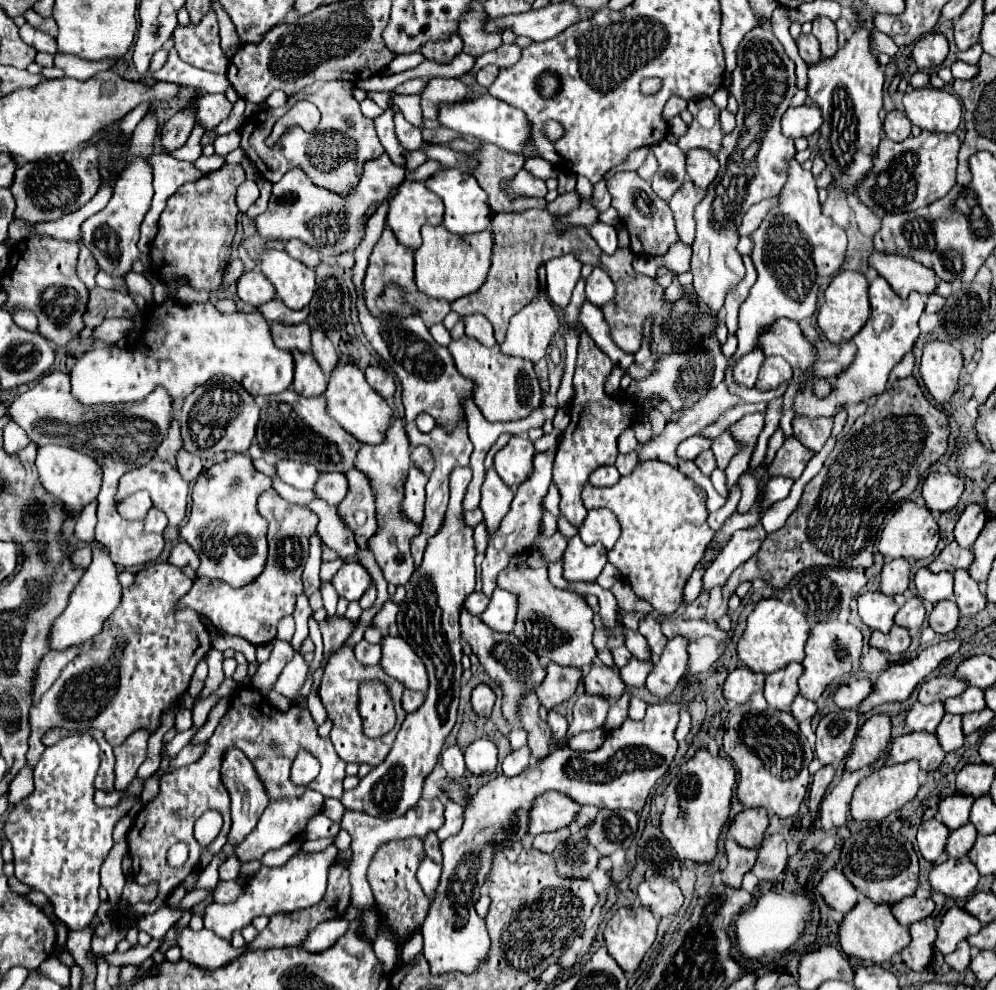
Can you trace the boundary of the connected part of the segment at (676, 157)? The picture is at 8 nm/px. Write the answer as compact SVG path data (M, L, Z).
M661 140L659 144L655 144L653 152L659 162L659 168L651 180L651 188L655 190L655 194L659 198L669 200L681 188L681 184L687 180L685 154L667 140Z

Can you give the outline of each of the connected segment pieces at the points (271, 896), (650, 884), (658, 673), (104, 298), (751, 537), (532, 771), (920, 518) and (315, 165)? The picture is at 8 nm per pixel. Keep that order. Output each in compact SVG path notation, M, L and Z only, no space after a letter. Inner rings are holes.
M331 844L325 850L313 852L313 854L297 852L289 862L285 862L283 866L277 866L277 868L261 866L251 876L251 880L245 884L241 896L235 902L231 902L231 904L213 902L205 910L205 918L203 918L205 928L213 930L219 938L231 940L231 934L235 930L249 926L255 916L273 916L279 912L293 912L293 910L301 910L301 908L309 908L309 906L317 904L325 894L327 870L335 862L337 852L339 852L337 846Z
M655 876L639 886L639 900L641 904L649 906L657 918L661 918L675 914L681 908L683 894L675 880L669 880L665 876Z
M673 636L657 664L653 664L653 670L647 676L647 688L657 698L667 698L683 678L687 668L687 644L689 640L685 636Z
M95 287L91 289L89 308L85 312L85 324L89 328L95 328L103 320L133 316L137 312L139 312L139 308L135 306L135 302L129 294L111 292L105 288Z
M761 524L757 528L747 528L747 530L737 530L731 540L725 544L725 548L719 552L717 560L707 568L703 576L705 590L711 590L717 584L725 584L731 572L747 562L761 546L761 542L767 538L765 530Z
M649 704L643 720L637 722L627 718L621 728L609 732L603 746L593 752L577 752L569 746L563 746L545 756L545 760L529 764L519 776L497 776L479 788L465 810L465 824L461 832L441 842L443 874L421 928L425 938L423 954L433 974L457 970L473 972L485 960L489 952L489 934L485 930L483 918L475 914L473 906L479 898L479 888L485 884L485 878L491 870L493 848L501 846L507 850L527 836L533 800L541 792L557 790L579 804L593 804L597 808L609 810L629 808L639 812L653 784L669 770L669 764L675 758L677 722L679 704Z
M903 502L895 510L887 526L883 528L877 550L885 556L885 560L893 560L893 558L921 560L921 558L929 558L935 552L937 542L939 542L939 526L931 516L931 512L925 506L919 506L915 502Z
M313 82L309 88L293 94L293 102L273 110L265 108L253 114L241 128L241 150L251 162L255 162L261 176L271 184L281 180L283 172L291 168L301 168L319 188L329 188L341 192L343 196L349 196L349 192L353 192L361 178L361 168L365 160L375 160L383 154L383 146L379 144L379 138L375 134L373 120L361 114L359 102L353 98L353 88L355 82ZM297 100L309 100L319 108L319 128L311 132L309 142L277 142L275 148L267 148L265 138L269 136L271 126L277 120L277 110L289 110Z

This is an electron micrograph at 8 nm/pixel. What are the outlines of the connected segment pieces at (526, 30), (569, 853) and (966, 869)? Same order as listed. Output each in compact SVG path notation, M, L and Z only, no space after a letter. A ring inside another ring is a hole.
M571 2L549 4L541 10L529 10L517 16L503 16L503 18L487 18L483 30L489 34L503 34L511 30L515 36L527 36L535 42L549 40L563 32L567 26L579 22L579 8Z
M583 832L571 834L567 842L559 844L553 852L557 860L557 872L569 878L587 878L597 868L599 852L585 840Z
M967 856L949 858L943 864L933 866L929 874L931 888L951 898L969 898L977 882L979 882L979 872Z

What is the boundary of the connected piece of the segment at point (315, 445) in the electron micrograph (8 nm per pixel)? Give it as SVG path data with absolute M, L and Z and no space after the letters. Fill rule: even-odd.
M293 388L265 398L255 438L263 452L271 452L277 458L309 462L319 472L347 472L353 468L355 456L361 448L357 438L329 418L325 396L305 398Z

